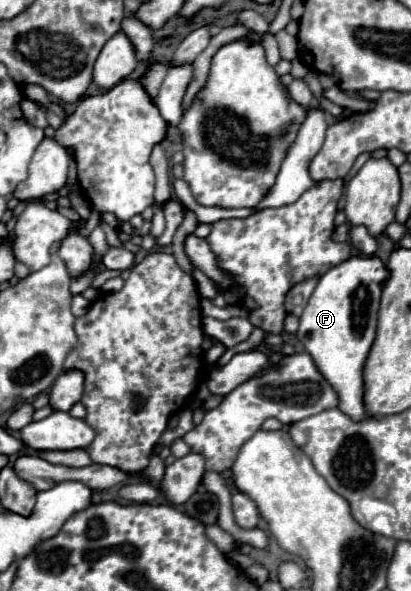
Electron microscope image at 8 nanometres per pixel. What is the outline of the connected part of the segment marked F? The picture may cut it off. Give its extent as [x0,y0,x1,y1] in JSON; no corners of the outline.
[297,257,387,421]

